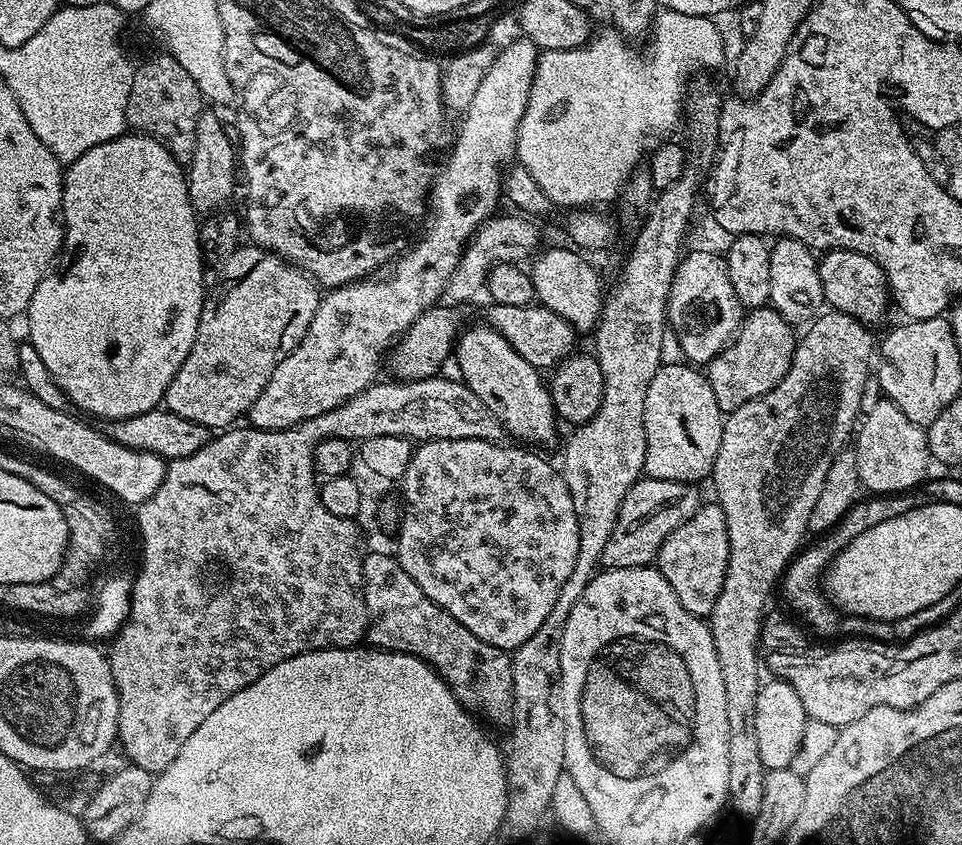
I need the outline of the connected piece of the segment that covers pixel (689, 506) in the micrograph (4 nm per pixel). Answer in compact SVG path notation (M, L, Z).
M641 478L626 490L622 506L618 510L618 522L610 534L610 542L602 550L600 568L642 568L651 565L658 550L678 526L682 526L702 507L699 487L696 484L683 484L669 480Z

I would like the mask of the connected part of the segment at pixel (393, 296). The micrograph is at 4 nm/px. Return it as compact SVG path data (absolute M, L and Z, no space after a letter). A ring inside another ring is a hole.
M523 38L512 40L504 49L501 47L497 51L494 62L490 70L486 70L470 106L459 117L460 129L456 132L456 145L448 156L448 165L441 170L440 176L438 172L431 185L430 211L423 221L424 233L421 234L420 241L416 245L413 243L387 269L388 276L373 274L365 279L355 280L353 284L343 284L340 288L331 289L321 299L302 342L298 342L296 349L282 362L278 362L278 370L274 370L274 374L270 374L270 382L266 382L266 390L262 390L262 394L258 394L258 402L250 406L246 420L251 427L282 430L301 424L342 406L342 402L354 398L371 384L377 383L380 359L383 356L385 359L386 353L404 335L404 331L427 308L433 307L443 297L444 287L448 285L448 280L458 266L464 245L482 225L492 219L497 211L496 203L501 203L502 173L509 161L516 156L516 139L530 98L537 59L538 50L534 42Z

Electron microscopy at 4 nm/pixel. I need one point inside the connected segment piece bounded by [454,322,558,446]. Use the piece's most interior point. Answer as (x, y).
(512, 390)

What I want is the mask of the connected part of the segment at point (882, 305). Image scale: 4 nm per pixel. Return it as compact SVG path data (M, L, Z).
M830 248L819 257L818 265L824 303L829 309L850 314L869 326L876 326L876 323L887 314L888 302L890 303L888 276L881 270L878 261L854 250Z

